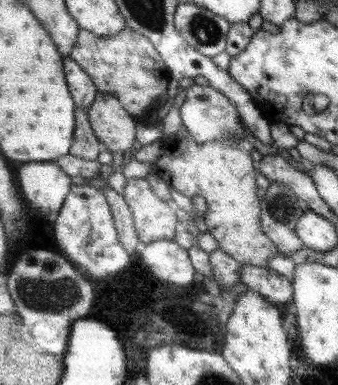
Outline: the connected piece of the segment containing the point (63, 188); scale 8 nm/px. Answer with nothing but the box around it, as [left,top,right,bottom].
[16,161,72,218]

